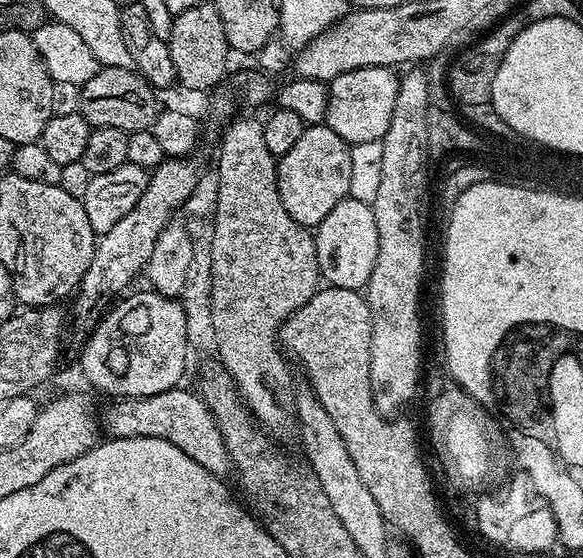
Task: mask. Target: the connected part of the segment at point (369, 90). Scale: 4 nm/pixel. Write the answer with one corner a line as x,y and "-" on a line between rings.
368,65
341,73
335,80
328,82
329,98
324,124
350,147
381,141
391,124
399,87
398,74
388,65

